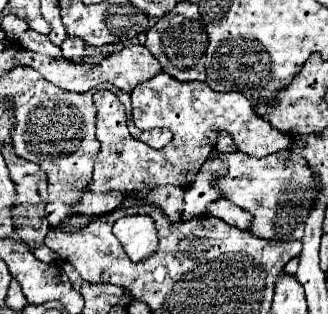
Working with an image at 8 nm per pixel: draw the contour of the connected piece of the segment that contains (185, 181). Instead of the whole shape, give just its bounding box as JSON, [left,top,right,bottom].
[89,71,291,191]

